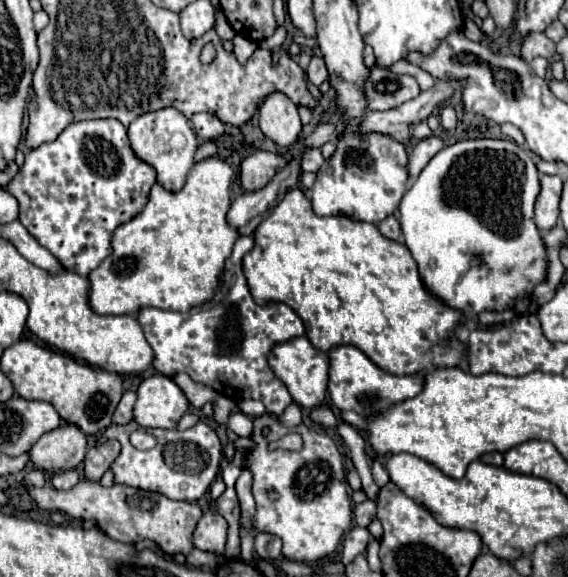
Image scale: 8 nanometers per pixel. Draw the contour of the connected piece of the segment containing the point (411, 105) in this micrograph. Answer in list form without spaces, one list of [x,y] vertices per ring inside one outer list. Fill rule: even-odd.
[[[438,80],[434,88],[430,88],[430,90],[426,90],[426,92],[420,92],[418,98],[414,98],[414,100],[410,100],[410,102],[398,106],[398,108],[384,110],[384,112],[366,112],[366,114],[362,116],[362,120],[360,120],[356,132],[358,132],[358,134],[386,134],[386,136],[394,136],[394,138],[406,136],[406,134],[410,134],[410,130],[412,130],[418,122],[424,122],[424,120],[432,114],[434,106],[442,104],[444,100],[448,100],[448,98],[450,98],[454,92],[458,92],[460,88],[462,88],[462,84],[460,84],[458,80]]]

